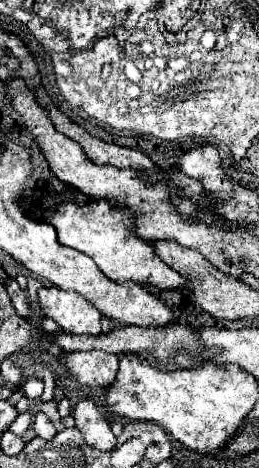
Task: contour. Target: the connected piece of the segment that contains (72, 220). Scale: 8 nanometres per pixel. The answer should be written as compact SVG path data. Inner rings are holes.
M66 201L60 203L56 209L46 211L44 221L56 229L60 245L90 255L98 269L114 283L132 281L138 285L156 285L160 289L176 289L186 285L182 275L162 263L160 257L152 251L152 245L140 241L140 237L130 229L132 213L128 209L116 209L108 201L94 201L86 205Z

